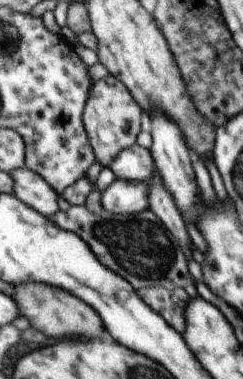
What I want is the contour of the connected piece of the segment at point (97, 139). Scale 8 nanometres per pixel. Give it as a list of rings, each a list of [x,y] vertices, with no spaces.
[[[112,74],[98,79],[90,87],[90,95],[84,106],[83,125],[88,141],[96,153],[96,161],[102,167],[111,167],[126,147],[136,144],[136,137],[144,127],[145,115],[142,105],[131,94],[130,89]]]

